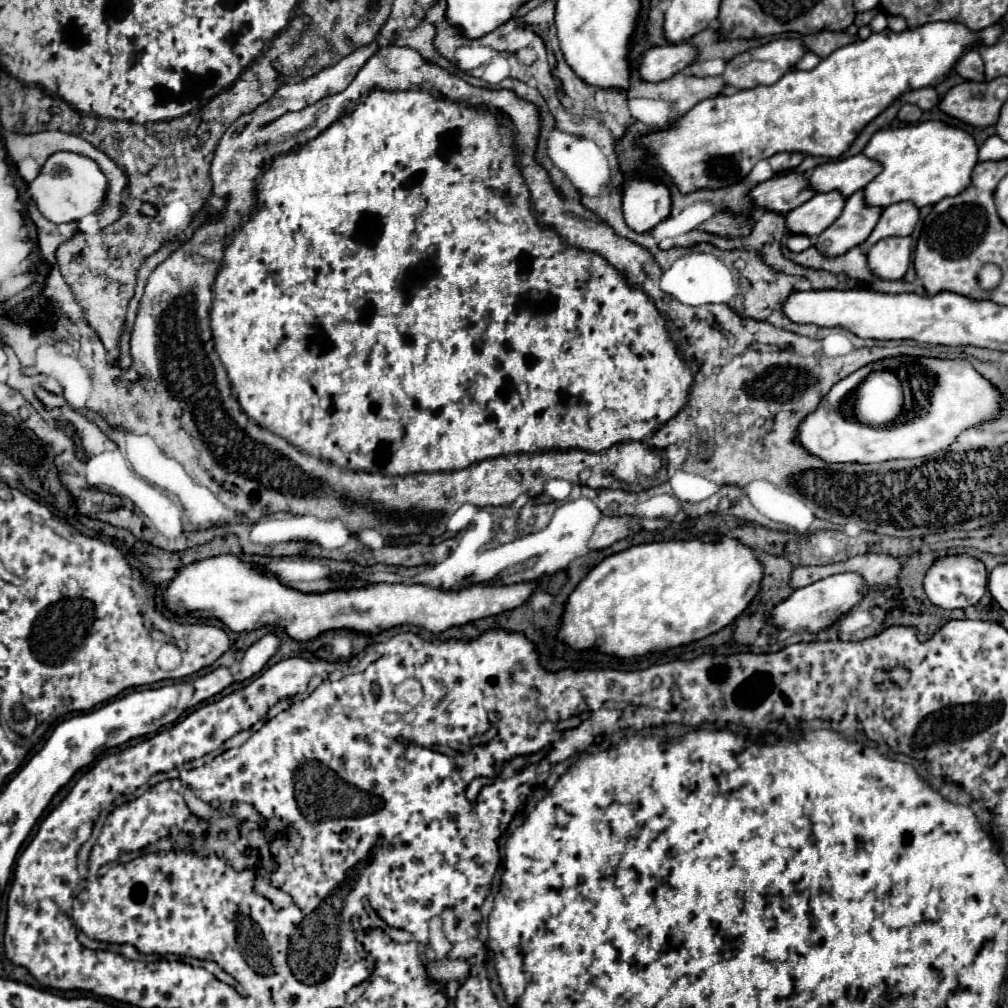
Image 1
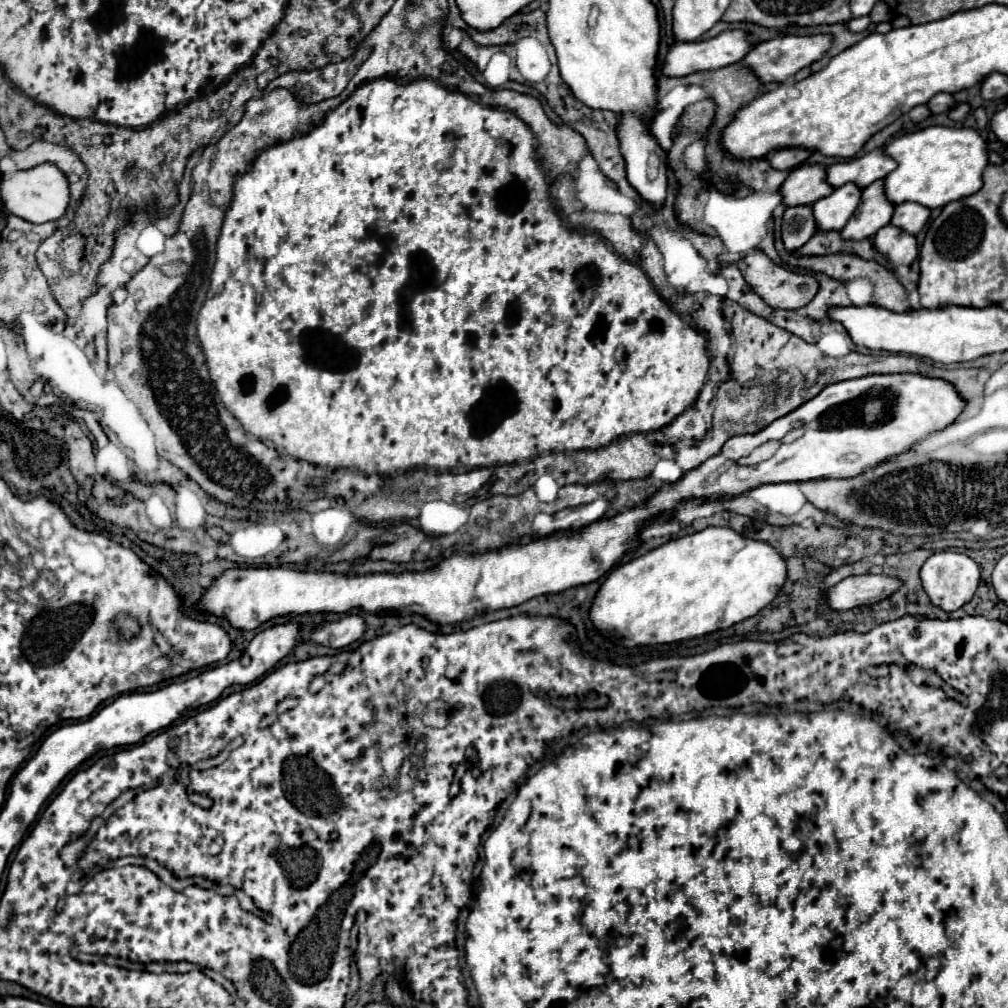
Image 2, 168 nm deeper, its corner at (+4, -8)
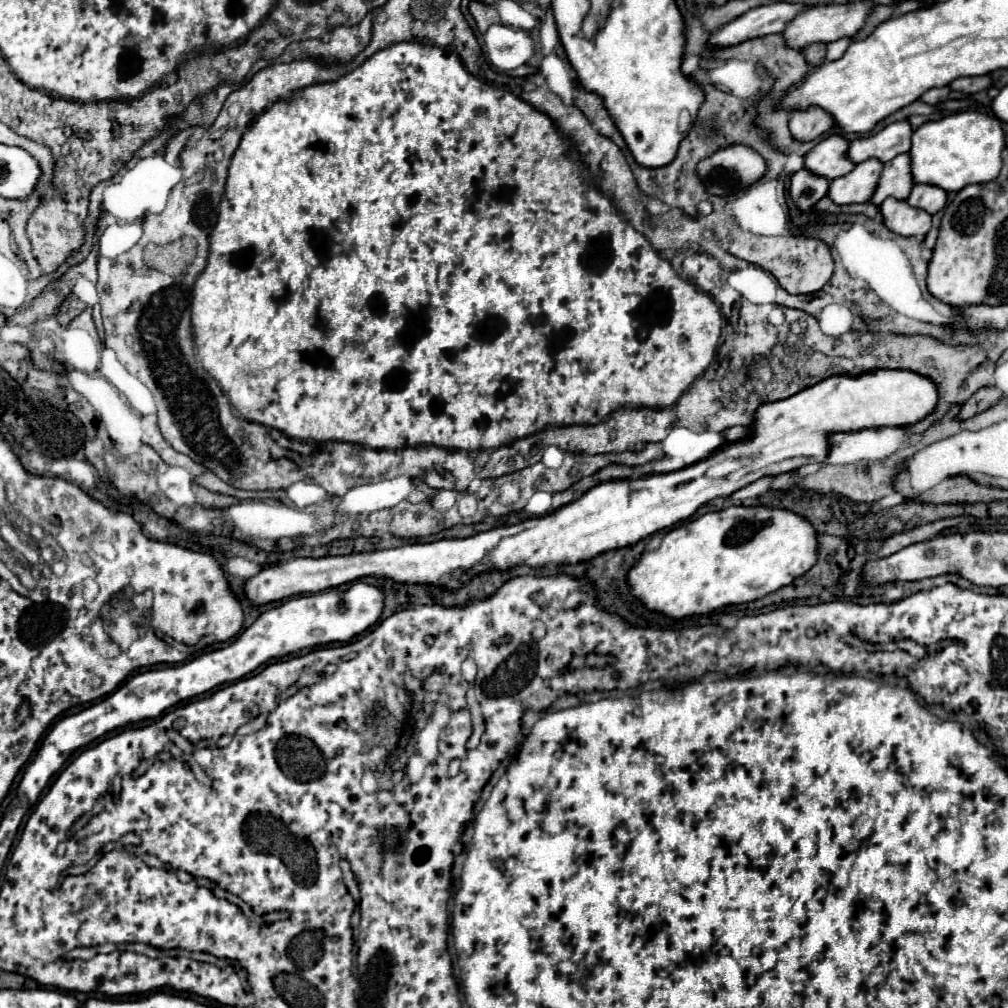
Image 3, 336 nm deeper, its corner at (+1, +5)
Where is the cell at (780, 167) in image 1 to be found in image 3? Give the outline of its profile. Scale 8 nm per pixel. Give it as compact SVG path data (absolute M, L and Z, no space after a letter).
M809 108L809 110L799 110L793 112L789 118L789 130L791 136L797 142L811 142L817 136L821 136L823 132L827 132L831 128L833 120L827 112L823 112L821 108Z

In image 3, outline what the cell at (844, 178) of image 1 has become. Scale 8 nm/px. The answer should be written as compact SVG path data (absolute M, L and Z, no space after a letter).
M907 120L901 122L893 122L889 126L885 126L881 132L867 136L867 138L859 138L853 140L849 144L847 150L847 158L853 164L865 162L869 158L877 158L879 162L889 162L899 154L909 152L911 148L911 126Z

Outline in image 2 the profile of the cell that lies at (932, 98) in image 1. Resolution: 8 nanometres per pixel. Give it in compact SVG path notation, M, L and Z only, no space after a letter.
M938 93L928 101L928 107L932 113L948 113L954 105L956 105L956 101L950 93Z

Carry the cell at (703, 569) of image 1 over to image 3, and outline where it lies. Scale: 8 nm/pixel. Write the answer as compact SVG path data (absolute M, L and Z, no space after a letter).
M731 506L731 508L725 508L725 510L719 510L719 512L707 512L683 526L677 526L673 530L669 530L665 536L663 536L663 542L657 550L645 550L637 562L633 564L633 568L627 572L627 584L631 588L631 594L651 612L659 612L667 618L673 618L673 620L679 620L679 618L685 618L685 616L693 616L693 614L709 614L709 612L715 612L723 606L735 606L735 604L745 604L745 602L753 602L753 600L759 600L787 584L791 584L795 578L803 576L813 564L817 562L817 532L813 530L813 526L793 514L793 512L787 512L787 510L779 510L779 508L745 508L745 506Z

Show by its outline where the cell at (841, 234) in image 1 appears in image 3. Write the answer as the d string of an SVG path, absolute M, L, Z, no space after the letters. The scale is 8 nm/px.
M899 154L893 158L893 162L887 162L881 170L877 190L873 192L869 204L881 206L885 198L897 198L897 200L907 200L909 192L913 188L911 180L911 170L909 170L909 154Z

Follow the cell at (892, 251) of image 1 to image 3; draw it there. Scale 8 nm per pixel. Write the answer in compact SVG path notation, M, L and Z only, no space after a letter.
M887 198L881 204L881 216L891 232L905 238L911 236L915 240L923 240L931 228L931 216L925 210L911 208L905 200Z

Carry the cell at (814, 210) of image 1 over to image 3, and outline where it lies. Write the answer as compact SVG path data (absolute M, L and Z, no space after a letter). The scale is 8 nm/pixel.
M865 160L853 168L853 172L839 176L829 182L829 198L843 206L843 204L863 204L875 192L879 172L883 164L879 160Z

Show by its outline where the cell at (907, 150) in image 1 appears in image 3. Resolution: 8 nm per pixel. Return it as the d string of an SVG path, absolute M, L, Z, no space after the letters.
M959 112L935 122L921 124L911 136L911 176L915 184L941 186L947 192L959 192L969 184L991 182L1001 170L1001 150L1005 134L1001 122L979 112Z

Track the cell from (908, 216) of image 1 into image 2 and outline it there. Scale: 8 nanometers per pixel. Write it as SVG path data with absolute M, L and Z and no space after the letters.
M900 203L896 205L894 217L890 223L896 227L902 227L904 231L910 231L912 235L918 235L922 227L928 223L930 213L932 211L920 203Z

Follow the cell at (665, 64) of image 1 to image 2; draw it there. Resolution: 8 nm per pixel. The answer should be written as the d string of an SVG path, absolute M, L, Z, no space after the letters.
M724 31L708 41L674 45L666 57L662 73L668 77L684 77L696 71L722 69L738 63L754 47L746 31Z

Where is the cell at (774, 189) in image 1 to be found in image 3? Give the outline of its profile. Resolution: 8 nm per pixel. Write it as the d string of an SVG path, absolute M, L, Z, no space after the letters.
M829 136L821 140L811 152L807 152L805 168L827 180L845 176L855 168L855 164L847 160L847 146L847 140L841 136Z

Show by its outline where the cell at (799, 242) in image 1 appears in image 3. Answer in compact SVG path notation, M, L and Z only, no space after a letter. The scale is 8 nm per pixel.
M803 168L797 174L793 174L791 186L789 186L789 196L801 212L809 212L823 196L827 196L827 188L829 188L827 178L815 176Z

